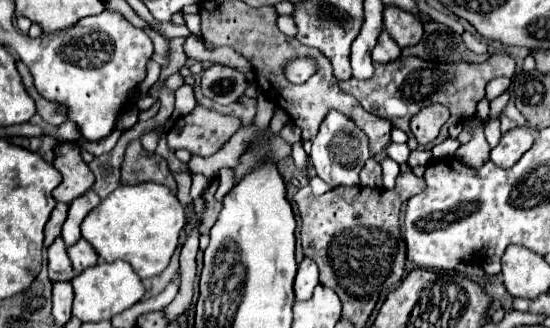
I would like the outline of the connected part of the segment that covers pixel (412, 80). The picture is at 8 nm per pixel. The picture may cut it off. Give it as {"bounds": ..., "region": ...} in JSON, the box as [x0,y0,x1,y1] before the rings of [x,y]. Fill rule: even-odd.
{"bounds":[339,54,515,150],"region":[[[493,54],[481,64],[467,64],[467,62],[447,64],[447,70],[443,70],[437,64],[431,64],[427,60],[415,58],[415,56],[403,56],[389,64],[375,64],[373,78],[369,78],[369,80],[351,78],[345,82],[339,82],[339,88],[343,92],[355,96],[361,102],[361,106],[367,108],[367,112],[387,118],[395,128],[401,128],[409,136],[407,144],[411,150],[431,150],[435,144],[439,144],[447,138],[447,128],[451,124],[463,124],[463,122],[475,118],[477,102],[485,98],[485,86],[489,80],[493,80],[497,76],[511,78],[513,74],[515,74],[515,60],[507,54]],[[431,102],[441,102],[441,104],[449,106],[451,118],[447,120],[447,124],[443,124],[439,136],[431,144],[421,146],[421,144],[417,144],[417,140],[413,138],[413,134],[409,130],[409,120],[413,114],[417,114],[423,106],[427,106]]]}

